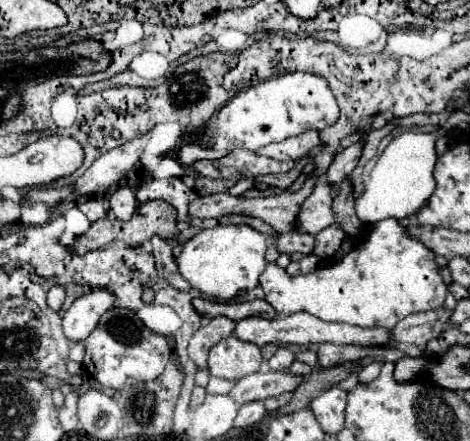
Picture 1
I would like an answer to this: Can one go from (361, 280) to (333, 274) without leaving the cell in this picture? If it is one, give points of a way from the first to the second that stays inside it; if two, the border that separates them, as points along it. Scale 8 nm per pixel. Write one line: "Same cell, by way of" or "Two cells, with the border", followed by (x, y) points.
Same cell, by way of (348, 274)

